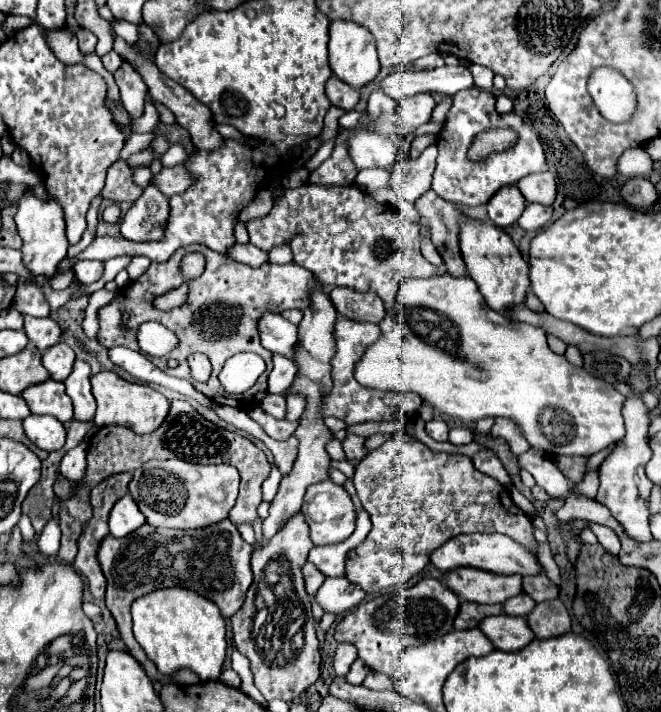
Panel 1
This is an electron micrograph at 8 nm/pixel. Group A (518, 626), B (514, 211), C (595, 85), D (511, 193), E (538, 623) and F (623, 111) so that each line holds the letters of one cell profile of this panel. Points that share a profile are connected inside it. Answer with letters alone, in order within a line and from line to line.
A
B D
C F
E

